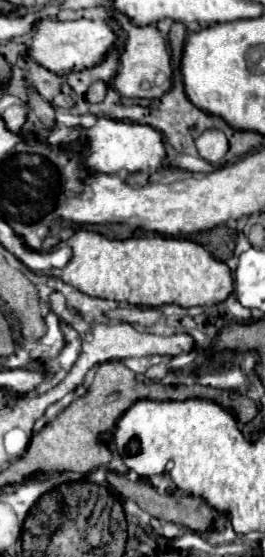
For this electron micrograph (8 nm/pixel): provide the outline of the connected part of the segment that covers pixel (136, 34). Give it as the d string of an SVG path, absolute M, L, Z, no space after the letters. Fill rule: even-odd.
M117 16L119 24L127 32L127 42L125 42L125 52L121 56L121 68L119 74L115 76L115 90L121 96L129 98L161 98L165 92L173 88L171 76L173 76L173 66L171 66L171 54L167 50L165 36L159 32L157 26L135 26L127 16ZM143 82L149 82L151 90L143 90Z

